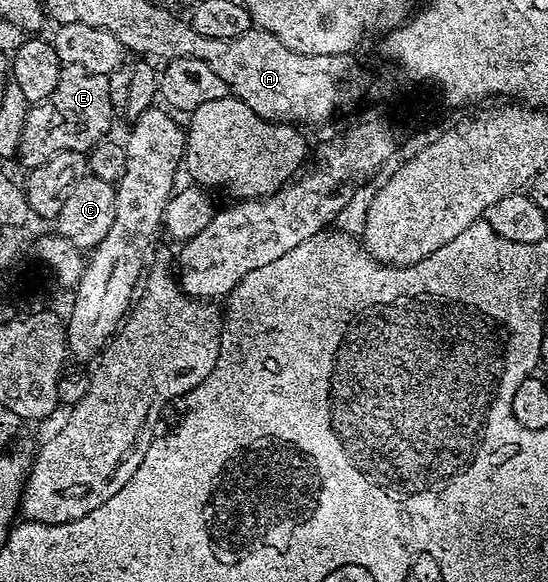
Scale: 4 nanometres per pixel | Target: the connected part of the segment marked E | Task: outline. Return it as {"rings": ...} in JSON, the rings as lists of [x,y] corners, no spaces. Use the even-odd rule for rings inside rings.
{"rings":[[[64,66],[58,88],[54,88],[46,100],[35,103],[28,111],[19,157],[24,158],[25,167],[31,168],[42,161],[42,156],[63,150],[88,152],[109,137],[112,117],[114,111],[110,104],[108,75],[86,72],[86,68],[77,66]]]}

